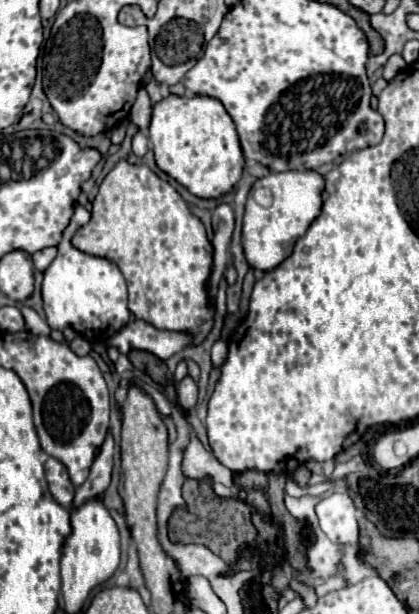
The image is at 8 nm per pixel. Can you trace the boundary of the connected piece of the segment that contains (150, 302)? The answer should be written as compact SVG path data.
M119 160L115 164L115 168L101 182L93 200L91 220L73 236L73 246L85 254L107 258L119 266L127 280L129 310L135 318L147 320L159 330L195 332L193 346L199 346L213 330L215 300L207 296L207 276L211 276L213 246L207 238L205 226L189 210L179 192L145 164L129 164L127 160Z

